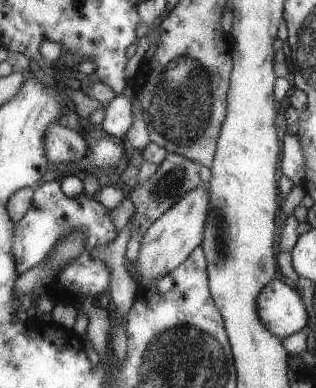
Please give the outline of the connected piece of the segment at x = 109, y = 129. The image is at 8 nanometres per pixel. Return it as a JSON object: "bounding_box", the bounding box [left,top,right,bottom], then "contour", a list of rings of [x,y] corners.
{"bounding_box":[99,95,132,138],"contour":[[[115,95],[104,110],[104,118],[99,128],[108,136],[124,138],[132,124],[131,100],[122,95]]]}

